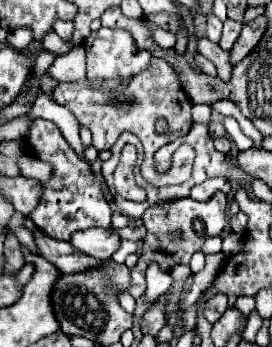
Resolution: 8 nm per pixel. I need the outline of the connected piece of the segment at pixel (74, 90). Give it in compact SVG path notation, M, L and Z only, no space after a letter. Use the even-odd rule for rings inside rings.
M152 58L152 62L148 64L148 68L142 74L128 78L128 84L122 80L90 82L86 78L78 80L78 82L70 82L70 84L58 84L54 88L54 100L60 106L66 106L76 116L76 120L92 132L92 146L98 152L112 150L114 142L124 132L136 134L142 140L145 156L140 172L148 182L152 182L156 186L164 186L164 184L180 184L190 178L190 176L170 176L170 174L158 176L156 164L154 164L154 152L158 148L188 134L188 130L192 128L192 116L190 116L192 102L184 94L180 82L178 82L178 76L168 66L168 62L164 62L160 58ZM158 118L164 118L168 122L168 128L162 134L156 132Z

